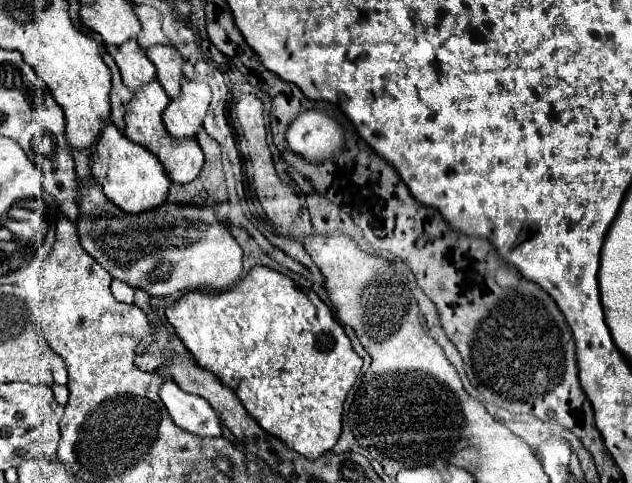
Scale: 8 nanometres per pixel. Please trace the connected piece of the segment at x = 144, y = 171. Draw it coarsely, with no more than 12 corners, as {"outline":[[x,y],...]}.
{"outline":[[107,124],[91,174],[125,212],[165,204],[161,162]]}

